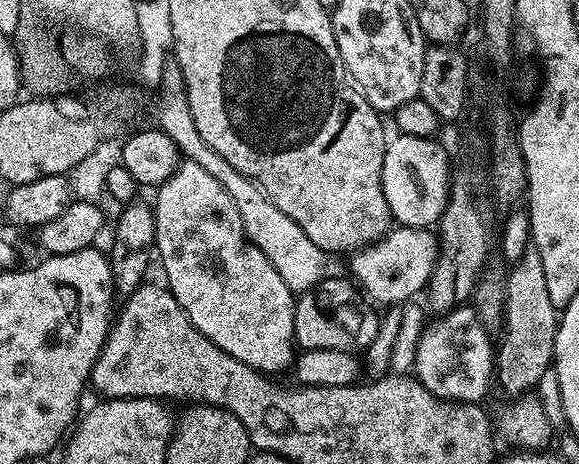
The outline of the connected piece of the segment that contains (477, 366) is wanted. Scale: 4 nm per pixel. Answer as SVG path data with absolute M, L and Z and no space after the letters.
M461 306L443 313L436 321L429 323L420 332L416 341L416 372L415 379L419 380L430 394L443 400L453 400L463 404L480 404L483 396L487 394L488 387L494 384L494 342L490 337L489 329L485 328L476 313L475 307Z

